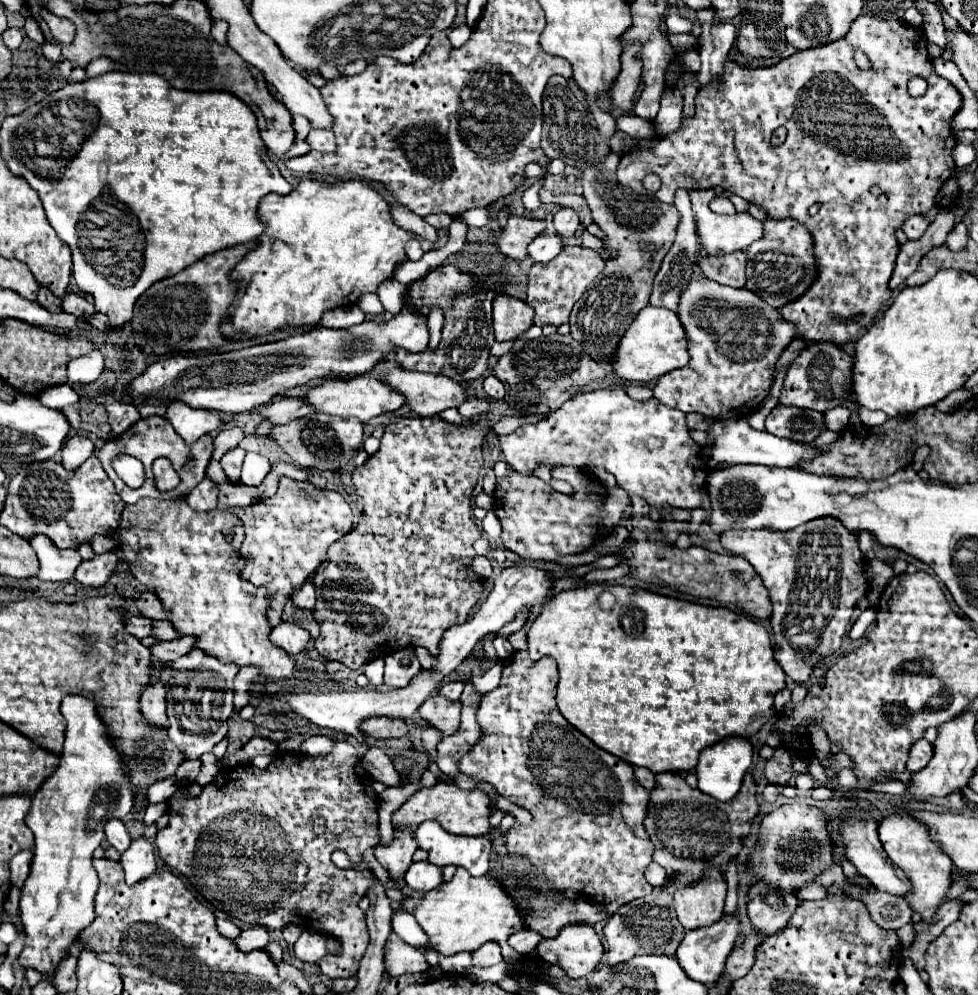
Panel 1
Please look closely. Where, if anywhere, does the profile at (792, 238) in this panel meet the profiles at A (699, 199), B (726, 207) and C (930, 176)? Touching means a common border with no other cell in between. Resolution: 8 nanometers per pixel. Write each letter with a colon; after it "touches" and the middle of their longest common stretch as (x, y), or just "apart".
A: touches (757, 239)
B: apart
C: touches (813, 250)

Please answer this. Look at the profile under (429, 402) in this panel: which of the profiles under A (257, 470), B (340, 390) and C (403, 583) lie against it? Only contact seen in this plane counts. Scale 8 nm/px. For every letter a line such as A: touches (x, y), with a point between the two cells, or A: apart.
A: apart
B: touches (397, 390)
C: touches (429, 415)

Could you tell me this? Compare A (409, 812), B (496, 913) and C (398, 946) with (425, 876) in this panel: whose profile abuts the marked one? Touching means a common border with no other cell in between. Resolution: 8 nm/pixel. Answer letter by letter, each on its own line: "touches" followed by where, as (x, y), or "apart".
A: apart
B: touches (434, 888)
C: apart

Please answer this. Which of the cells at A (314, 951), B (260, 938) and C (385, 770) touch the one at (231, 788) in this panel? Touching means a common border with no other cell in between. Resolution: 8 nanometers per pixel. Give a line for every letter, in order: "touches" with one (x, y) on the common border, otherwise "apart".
A: touches (316, 929)
B: touches (261, 925)
C: touches (364, 768)

